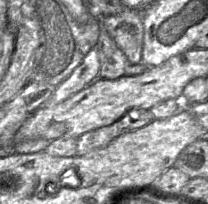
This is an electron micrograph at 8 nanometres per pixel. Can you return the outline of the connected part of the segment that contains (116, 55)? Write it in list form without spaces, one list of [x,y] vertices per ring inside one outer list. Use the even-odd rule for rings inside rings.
[[[99,20],[100,34],[94,48],[97,49],[100,59],[100,77],[107,80],[115,80],[125,76],[125,69],[129,63],[124,51],[121,50],[108,31]]]

